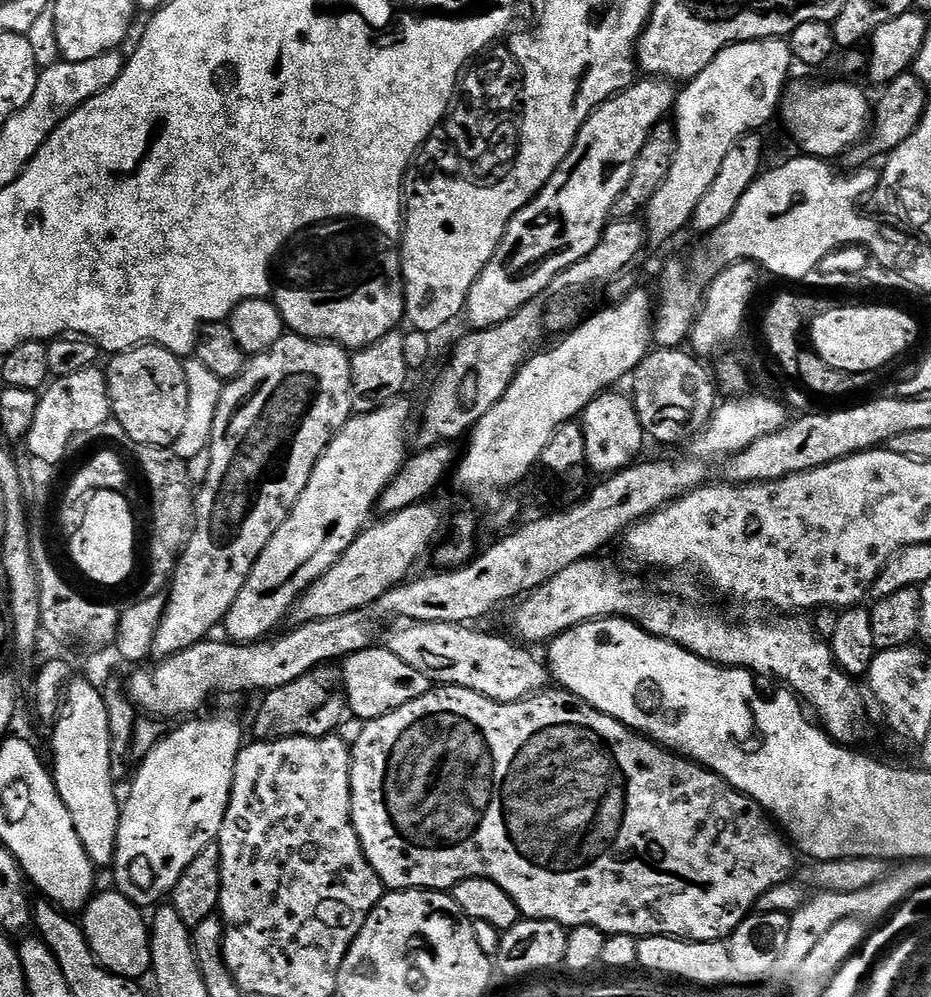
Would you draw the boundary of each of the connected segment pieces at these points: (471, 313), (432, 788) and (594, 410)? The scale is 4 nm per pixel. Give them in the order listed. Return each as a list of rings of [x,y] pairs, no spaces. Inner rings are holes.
[[[640,78],[624,92],[611,96],[605,104],[599,104],[592,111],[590,118],[580,127],[578,138],[570,154],[566,154],[562,166],[554,170],[550,182],[546,182],[544,189],[513,218],[494,258],[490,258],[486,270],[482,270],[474,286],[470,286],[463,310],[463,315],[468,316],[469,329],[493,328],[506,322],[506,318],[526,306],[526,302],[541,296],[558,274],[594,251],[610,223],[617,198],[626,190],[626,182],[630,182],[630,174],[642,146],[648,141],[654,126],[667,117],[664,116],[667,112],[669,115],[675,109],[677,95],[677,85],[671,80]]]
[[[433,686],[426,694],[422,694],[422,698],[414,698],[414,702],[406,702],[406,706],[398,706],[398,710],[394,710],[377,720],[370,720],[365,723],[358,742],[351,745],[350,748],[352,754],[352,769],[350,770],[352,825],[358,834],[358,842],[362,842],[362,850],[366,854],[370,866],[374,866],[374,870],[378,874],[378,878],[383,882],[385,889],[450,890],[458,882],[462,882],[466,878],[486,878],[490,882],[498,882],[498,886],[502,886],[502,890],[506,890],[506,894],[510,894],[510,898],[514,898],[521,917],[530,920],[553,920],[563,924],[569,930],[578,926],[594,926],[608,936],[634,936],[637,938],[641,936],[674,936],[677,940],[697,940],[698,942],[710,942],[711,940],[727,941],[728,937],[732,935],[732,931],[755,909],[758,898],[762,898],[762,894],[766,894],[766,890],[770,890],[770,886],[783,884],[791,877],[788,875],[792,872],[793,849],[790,847],[789,841],[777,831],[768,813],[759,804],[755,804],[750,797],[744,796],[737,788],[731,788],[721,776],[716,775],[715,772],[708,771],[703,764],[697,764],[695,760],[685,758],[657,744],[656,741],[633,732],[631,728],[628,728],[622,722],[602,714],[597,708],[592,708],[585,700],[578,699],[571,692],[563,690],[552,691],[537,692],[513,704],[503,704],[502,702],[494,702],[474,690],[466,690],[458,686]]]
[[[620,390],[603,392],[590,406],[586,406],[582,413],[582,427],[585,436],[585,461],[587,466],[600,474],[621,472],[637,459],[636,456],[646,445],[644,428],[636,413],[636,407],[631,399],[624,396]]]

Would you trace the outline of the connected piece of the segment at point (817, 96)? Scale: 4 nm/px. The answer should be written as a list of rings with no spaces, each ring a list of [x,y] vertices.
[[[832,80],[829,84],[789,83],[784,89],[784,99],[778,109],[779,119],[784,119],[784,128],[792,135],[799,151],[805,156],[816,156],[819,160],[831,161],[832,156],[843,157],[849,148],[854,147],[869,135],[874,119],[874,104],[856,84],[847,84],[844,80]]]

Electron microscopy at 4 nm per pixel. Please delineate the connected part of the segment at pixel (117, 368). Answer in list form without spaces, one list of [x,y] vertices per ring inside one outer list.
[[[140,344],[136,348],[131,348],[125,352],[117,352],[111,357],[112,360],[106,364],[106,375],[108,377],[108,397],[112,407],[111,419],[118,421],[123,430],[128,435],[129,441],[136,446],[158,446],[159,448],[171,448],[174,442],[178,442],[178,434],[182,434],[183,427],[186,426],[186,370],[184,369],[184,360],[175,356],[170,350],[166,350],[157,344]]]

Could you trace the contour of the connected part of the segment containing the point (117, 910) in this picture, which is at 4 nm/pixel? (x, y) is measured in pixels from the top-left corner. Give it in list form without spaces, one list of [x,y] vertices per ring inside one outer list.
[[[119,890],[93,895],[82,913],[82,927],[100,965],[114,974],[139,981],[152,967],[152,938],[145,913],[130,903]]]

